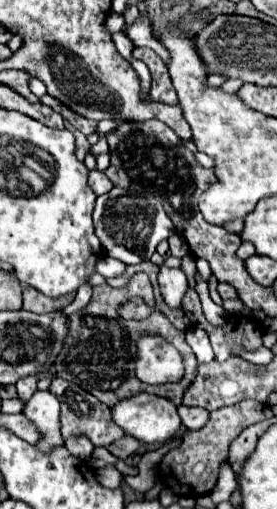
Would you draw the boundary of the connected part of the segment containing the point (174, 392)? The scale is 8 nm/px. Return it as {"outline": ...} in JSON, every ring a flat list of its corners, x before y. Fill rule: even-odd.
{"outline":[[137,271,129,283,121,289,113,289,109,285,97,285,93,287,91,301,87,303,85,309,69,315,69,333,65,337,65,349,61,349,61,357,55,361,55,371,59,377,73,381,81,385,85,391,95,395,99,401,107,403,109,407,115,405,117,401,137,395,137,393,153,393,153,395,163,395,171,399,175,405,183,403,183,393,185,389,193,383,193,377,197,375,197,359,191,351,191,347,185,341,185,331,179,331,173,327,173,323,157,309,155,297,153,297,153,287,147,277,147,273],[131,297,143,297,145,303,153,309,153,313,143,319,143,321,125,321,117,315,117,307],[141,333,159,333,167,341,171,341,183,355,183,365,185,365,185,375,179,383,175,385,145,385,139,379,135,379,133,365,135,365,135,341,139,339]]}

